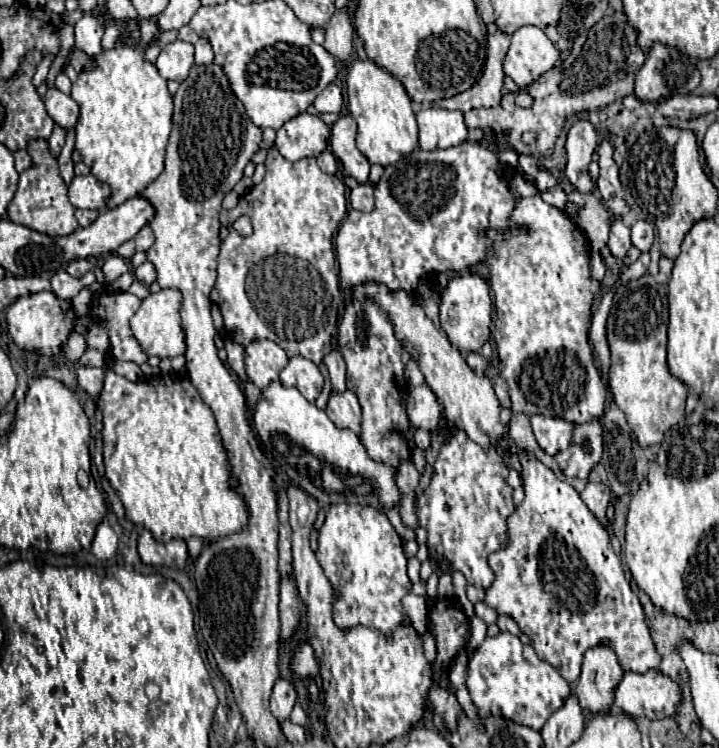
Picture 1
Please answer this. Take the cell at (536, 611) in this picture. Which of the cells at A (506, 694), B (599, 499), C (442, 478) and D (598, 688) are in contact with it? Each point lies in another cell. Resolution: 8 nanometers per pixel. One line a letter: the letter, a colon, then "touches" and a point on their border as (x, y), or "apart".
A: touches (550, 664)
B: touches (592, 512)
C: touches (499, 549)
D: touches (593, 647)

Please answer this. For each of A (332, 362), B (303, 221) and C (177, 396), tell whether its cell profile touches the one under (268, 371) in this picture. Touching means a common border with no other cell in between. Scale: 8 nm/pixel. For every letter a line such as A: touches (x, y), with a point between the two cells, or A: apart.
A: apart
B: touches (273, 342)
C: apart

